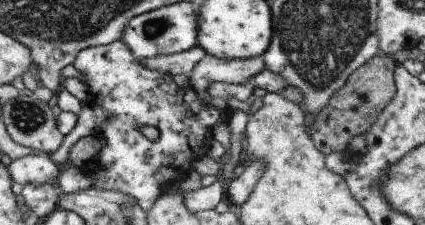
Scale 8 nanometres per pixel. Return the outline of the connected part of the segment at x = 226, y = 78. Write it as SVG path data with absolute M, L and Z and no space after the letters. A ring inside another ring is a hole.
M206 54L202 57L190 73L189 82L198 90L202 102L212 102L208 94L210 84L224 82L226 84L246 84L256 80L258 74L266 70L264 56L246 59L219 59Z

